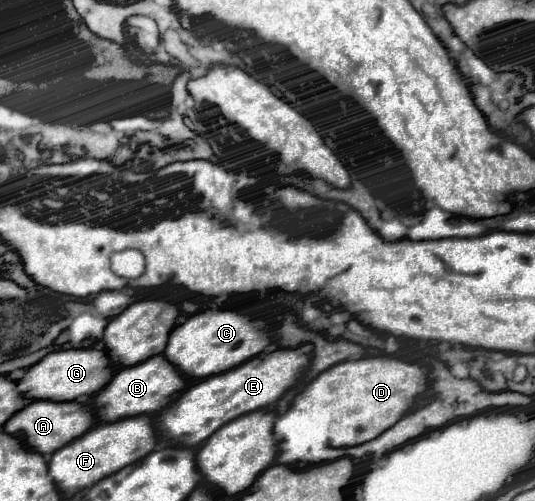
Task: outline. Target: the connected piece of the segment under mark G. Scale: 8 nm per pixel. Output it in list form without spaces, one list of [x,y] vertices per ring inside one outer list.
[[[67,349],[53,351],[43,357],[37,365],[33,365],[23,379],[19,379],[21,391],[25,391],[27,399],[53,399],[53,401],[75,401],[85,399],[101,391],[109,379],[113,379],[115,371],[111,367],[111,359],[103,349]]]

